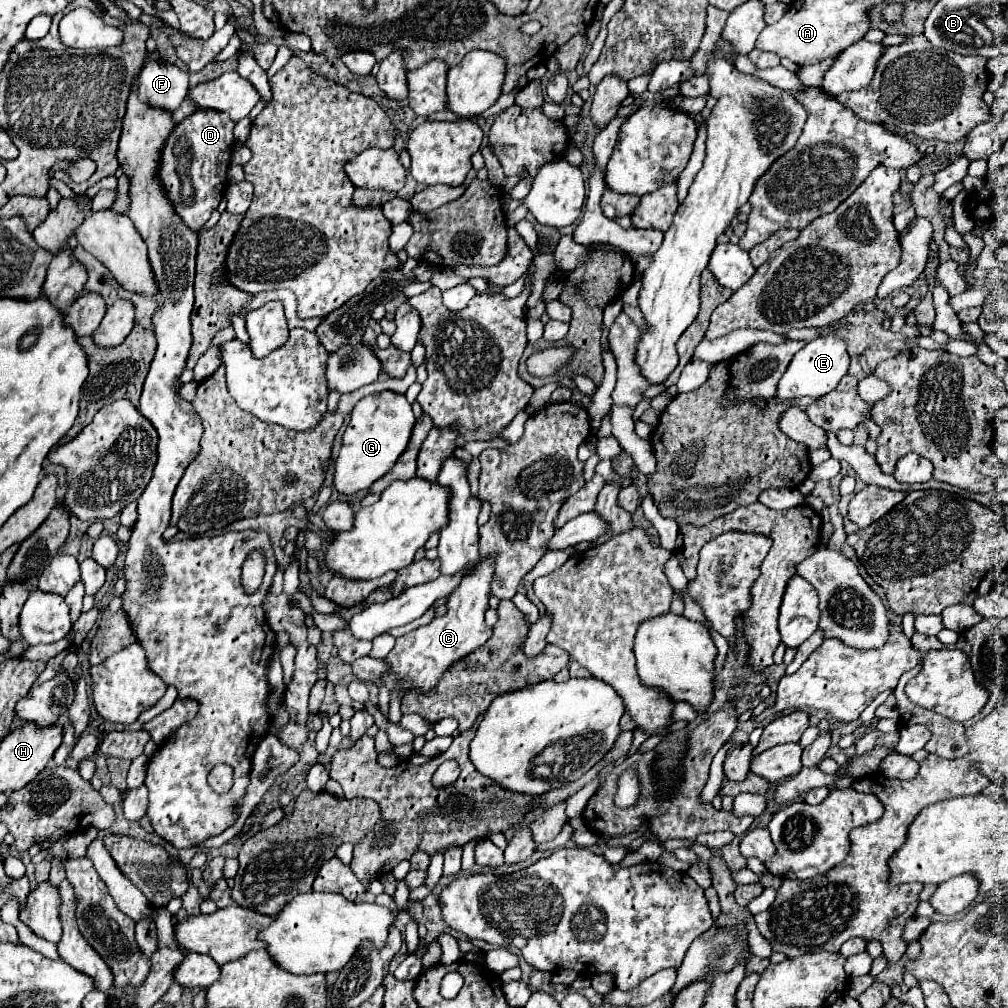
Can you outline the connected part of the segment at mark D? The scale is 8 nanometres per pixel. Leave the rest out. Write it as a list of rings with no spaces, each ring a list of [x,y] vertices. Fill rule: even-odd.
[[[200,109],[176,125],[160,151],[156,177],[162,183],[176,215],[182,217],[184,225],[192,231],[198,231],[210,219],[210,213],[222,199],[222,191],[226,187],[226,169],[234,149],[232,131],[234,123],[228,113]]]

